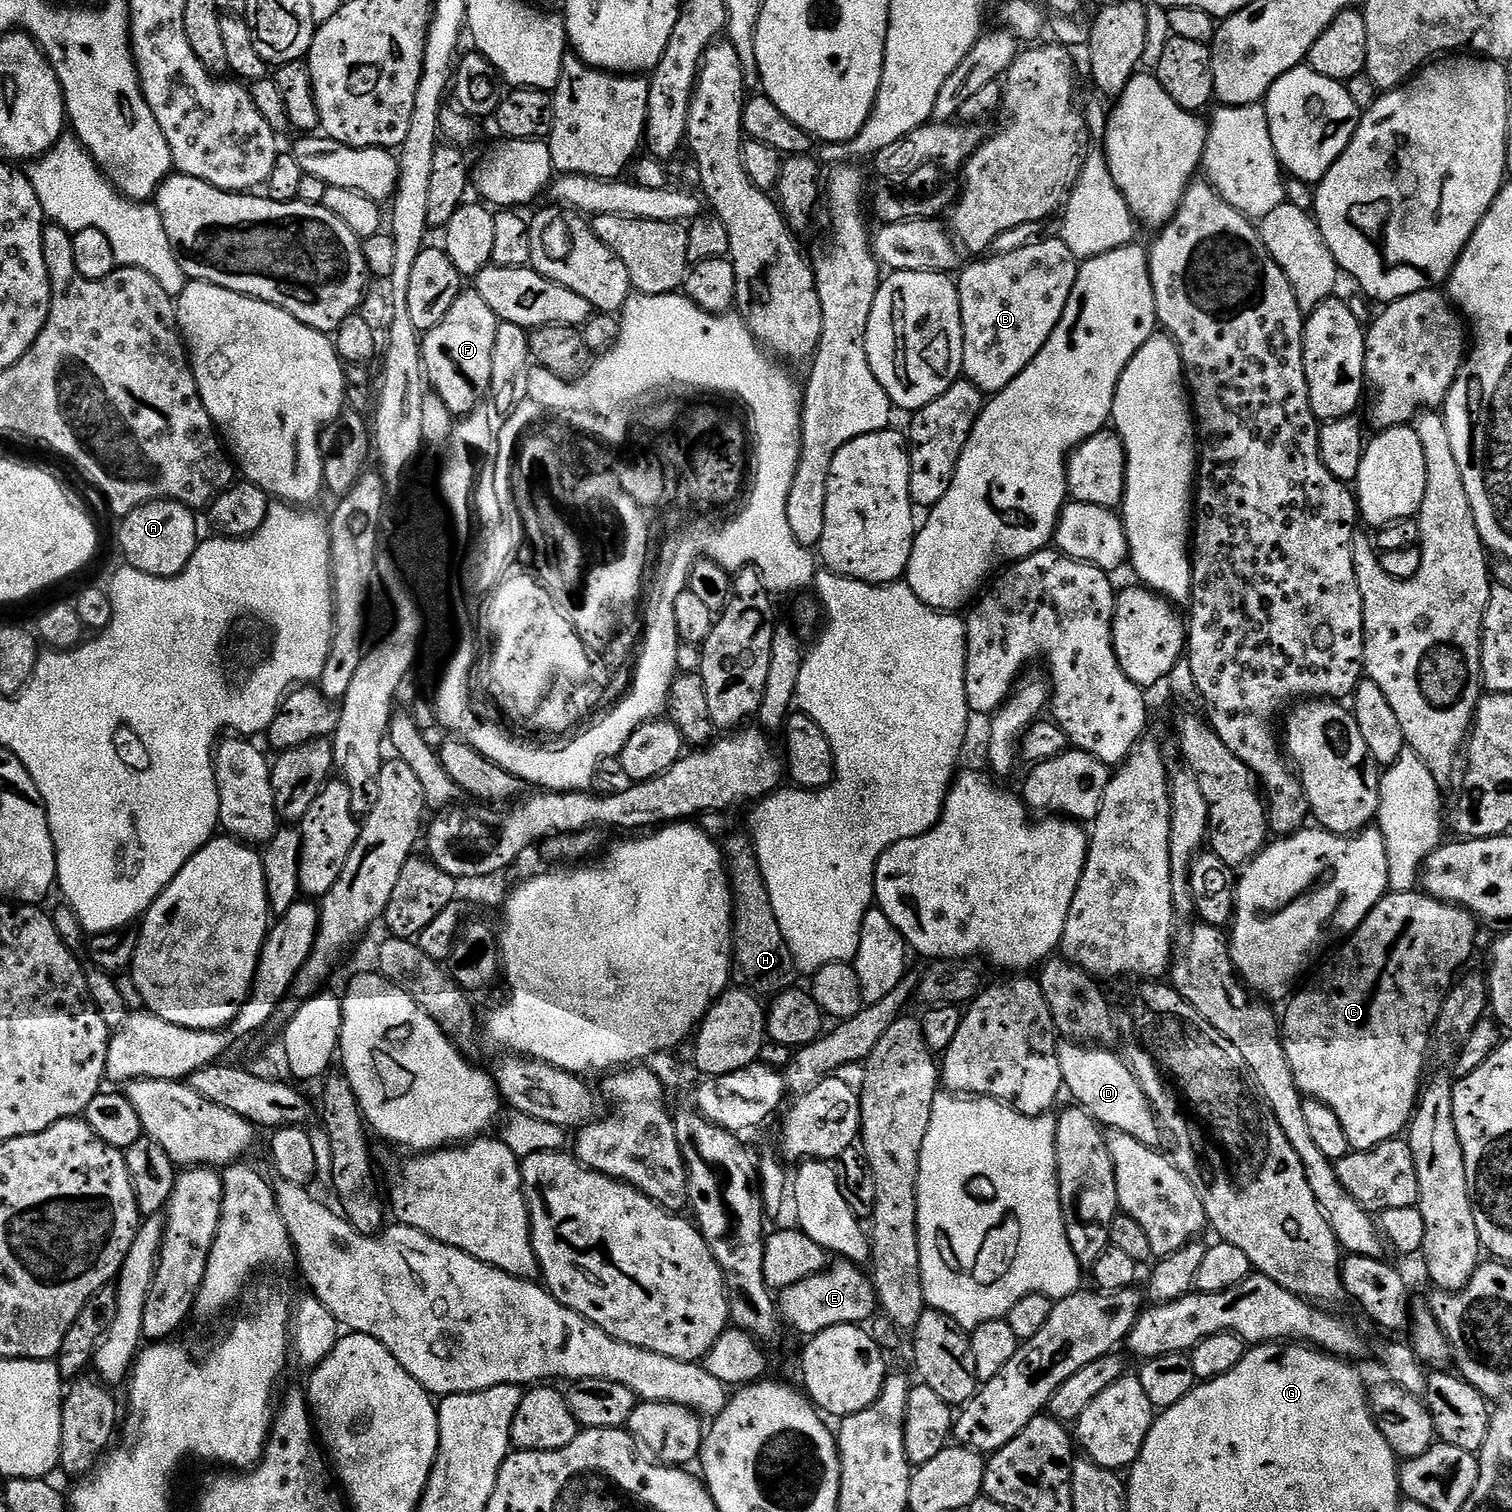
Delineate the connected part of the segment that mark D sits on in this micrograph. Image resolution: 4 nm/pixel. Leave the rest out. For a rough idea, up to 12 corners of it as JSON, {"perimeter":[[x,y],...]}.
{"perimeter":[[1057,1045],[1065,1089],[1105,1129],[1157,1147],[1141,1084],[1111,1049]]}

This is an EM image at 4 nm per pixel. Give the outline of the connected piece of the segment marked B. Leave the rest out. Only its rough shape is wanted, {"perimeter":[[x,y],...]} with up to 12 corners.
{"perimeter":[[1060,238],[958,276],[962,376],[1010,386],[1070,302]]}

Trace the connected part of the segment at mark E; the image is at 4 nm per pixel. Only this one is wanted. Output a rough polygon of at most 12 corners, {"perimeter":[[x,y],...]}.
{"perimeter":[[840,1258],[779,1289],[781,1321],[804,1338],[877,1315],[876,1287]]}

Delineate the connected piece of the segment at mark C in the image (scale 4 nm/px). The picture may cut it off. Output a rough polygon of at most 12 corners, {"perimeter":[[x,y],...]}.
{"perimeter":[[1385,894],[1282,1020],[1353,1152],[1411,1125],[1478,921]]}

